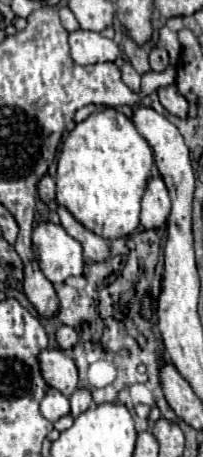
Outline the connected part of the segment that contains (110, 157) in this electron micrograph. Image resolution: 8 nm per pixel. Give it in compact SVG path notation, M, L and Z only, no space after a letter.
M113 107L93 113L85 121L77 123L75 129L63 141L63 149L57 161L57 203L67 207L71 215L89 231L103 239L119 239L131 235L139 227L141 197L151 177L153 151L149 143L139 135L135 125Z

